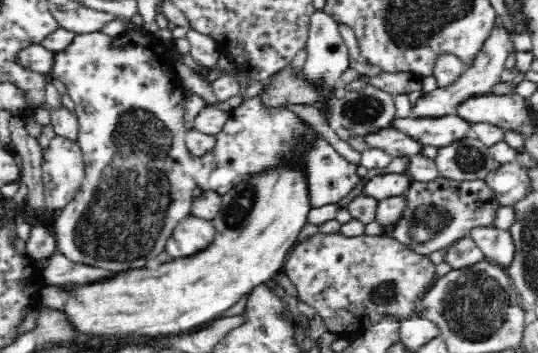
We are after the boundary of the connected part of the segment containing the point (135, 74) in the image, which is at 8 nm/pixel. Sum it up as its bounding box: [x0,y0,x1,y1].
[51,26,360,274]

